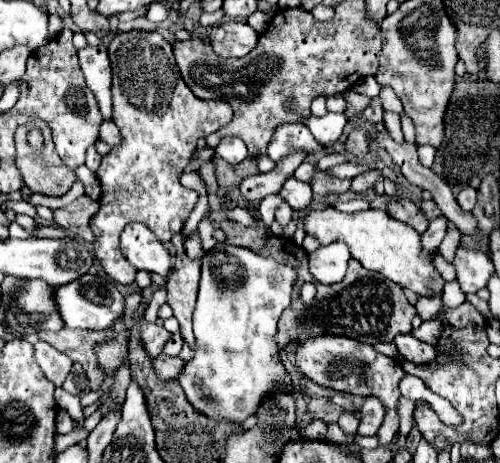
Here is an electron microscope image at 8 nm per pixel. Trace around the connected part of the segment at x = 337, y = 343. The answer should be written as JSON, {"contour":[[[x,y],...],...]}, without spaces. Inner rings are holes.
{"contour":[[[345,336],[311,338],[297,346],[295,360],[297,360],[297,368],[307,378],[311,378],[313,382],[321,386],[327,386],[339,392],[349,392],[353,396],[377,396],[385,406],[385,416],[377,432],[379,446],[391,444],[391,440],[399,432],[399,414],[397,414],[397,404],[401,398],[399,382],[405,376],[405,370],[401,368],[399,362],[375,352],[375,348],[369,344],[361,344]]]}

